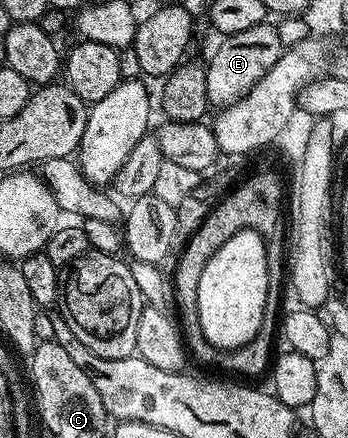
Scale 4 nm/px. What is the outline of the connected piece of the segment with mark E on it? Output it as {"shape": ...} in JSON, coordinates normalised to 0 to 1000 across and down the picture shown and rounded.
{"shape":[[[767,48],[747,57],[724,57],[724,66],[698,66],[693,75],[647,82],[638,100],[615,116],[603,146],[589,146],[595,176],[595,221],[606,237],[658,240],[695,226],[730,201],[736,185],[776,164],[810,132],[816,110],[805,94],[805,75],[784,50]]]}

